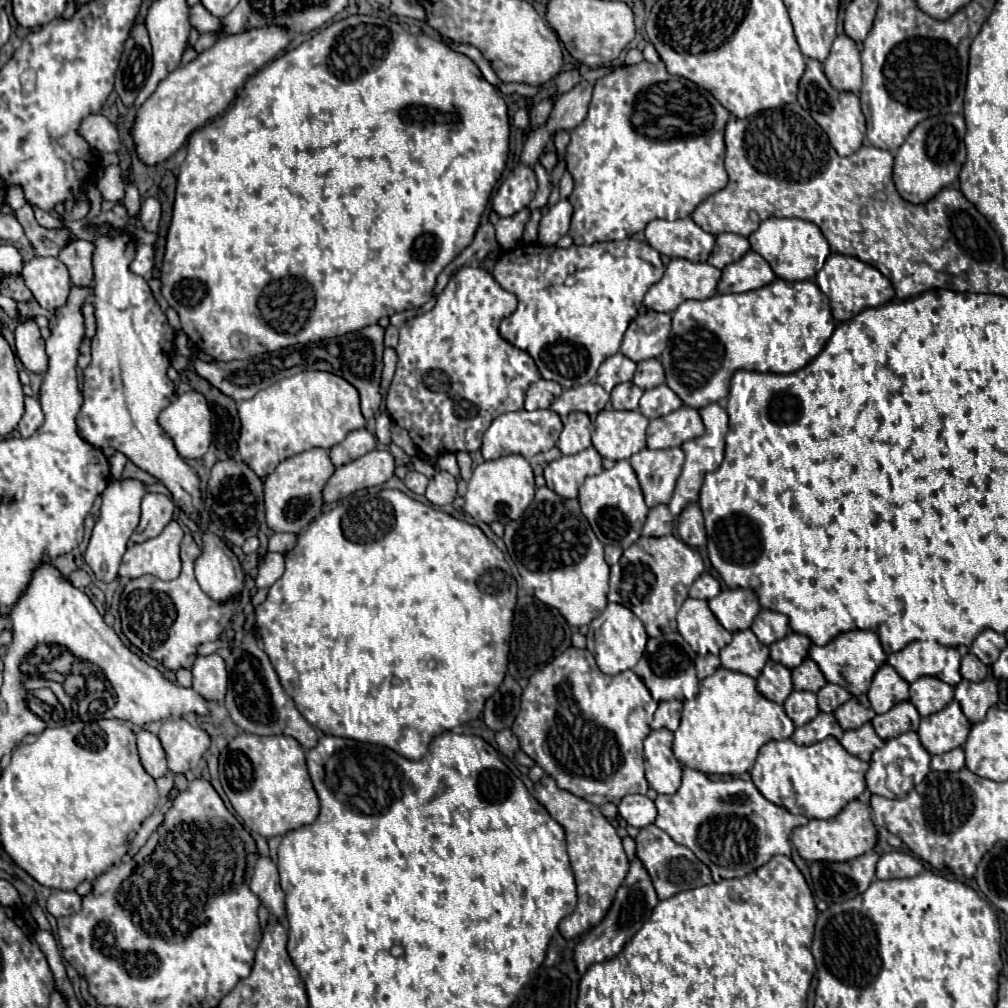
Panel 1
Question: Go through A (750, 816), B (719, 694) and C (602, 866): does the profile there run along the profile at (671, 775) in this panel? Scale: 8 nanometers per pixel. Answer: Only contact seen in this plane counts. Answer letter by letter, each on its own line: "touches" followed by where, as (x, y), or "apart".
A: touches (678, 787)
B: touches (673, 752)
C: apart

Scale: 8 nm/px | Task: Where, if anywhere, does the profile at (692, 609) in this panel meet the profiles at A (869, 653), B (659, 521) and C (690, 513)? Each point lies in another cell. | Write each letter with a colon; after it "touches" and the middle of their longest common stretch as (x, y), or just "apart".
A: apart
B: apart
C: apart

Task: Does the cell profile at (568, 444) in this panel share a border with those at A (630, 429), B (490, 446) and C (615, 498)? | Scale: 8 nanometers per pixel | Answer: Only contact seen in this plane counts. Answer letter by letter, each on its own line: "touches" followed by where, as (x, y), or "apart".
A: touches (591, 432)
B: touches (560, 432)
C: apart

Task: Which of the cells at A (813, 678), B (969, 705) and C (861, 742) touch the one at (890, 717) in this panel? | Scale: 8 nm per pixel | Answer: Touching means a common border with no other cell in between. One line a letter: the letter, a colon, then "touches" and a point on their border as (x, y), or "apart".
A: apart
B: apart
C: touches (876, 732)

